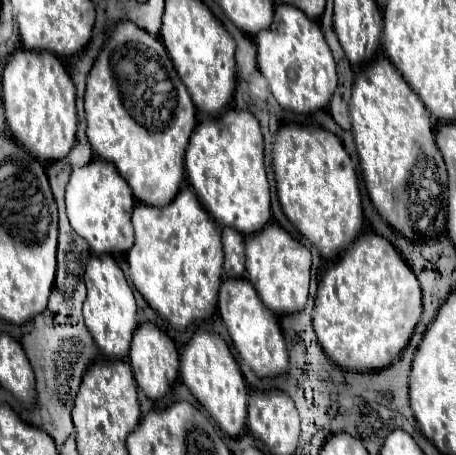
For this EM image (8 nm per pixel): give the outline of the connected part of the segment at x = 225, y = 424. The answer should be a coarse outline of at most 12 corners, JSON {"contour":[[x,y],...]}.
{"contour":[[196,330],[180,376],[218,428],[246,428],[248,386],[226,346]]}

